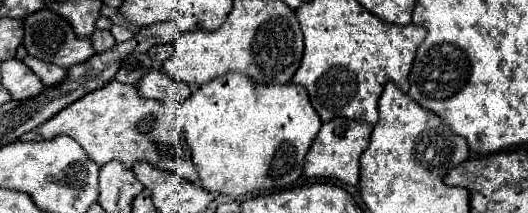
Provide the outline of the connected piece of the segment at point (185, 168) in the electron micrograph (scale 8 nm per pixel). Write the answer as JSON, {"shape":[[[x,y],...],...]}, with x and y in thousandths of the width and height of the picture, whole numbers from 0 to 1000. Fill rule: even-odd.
{"shape":[[[222,376],[203,385],[195,413],[161,441],[127,507],[112,516],[97,563],[74,582],[59,620],[44,629],[40,657],[93,657],[116,629],[142,648],[169,742],[195,779],[210,751],[225,751],[237,789],[252,789],[259,751],[282,761],[290,789],[324,798],[350,845],[373,864],[373,808],[362,770],[362,714],[350,657],[335,667],[335,629],[324,620],[324,498],[297,469],[278,469],[259,441],[256,404],[225,394]],[[324,638],[328,638],[328,742],[324,742]]]}

